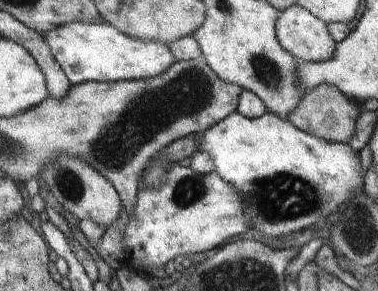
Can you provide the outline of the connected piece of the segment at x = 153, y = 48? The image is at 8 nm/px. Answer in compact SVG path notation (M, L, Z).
M74 21L52 31L40 33L46 41L54 61L64 71L71 85L88 82L116 82L132 79L149 79L166 71L176 62L168 45L158 41L142 41L124 35L108 23L90 24Z

